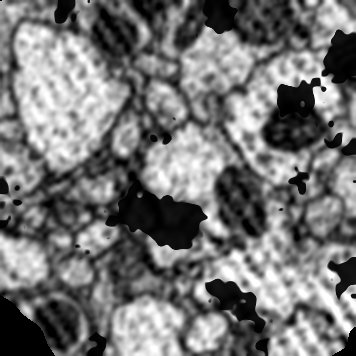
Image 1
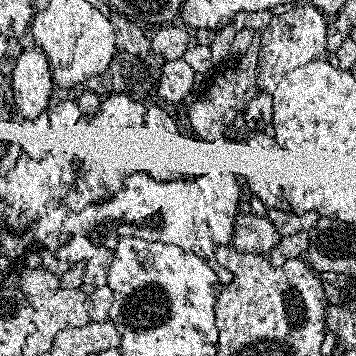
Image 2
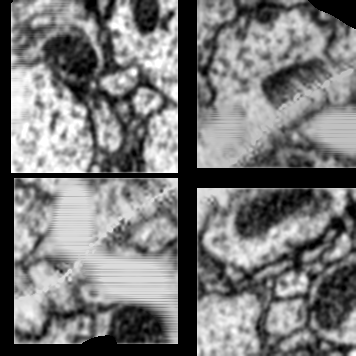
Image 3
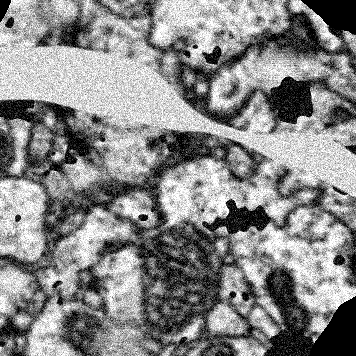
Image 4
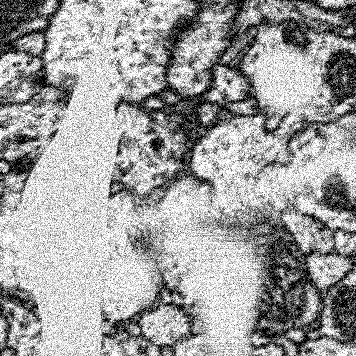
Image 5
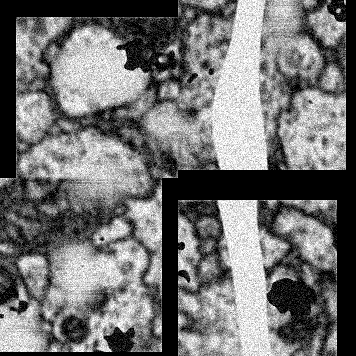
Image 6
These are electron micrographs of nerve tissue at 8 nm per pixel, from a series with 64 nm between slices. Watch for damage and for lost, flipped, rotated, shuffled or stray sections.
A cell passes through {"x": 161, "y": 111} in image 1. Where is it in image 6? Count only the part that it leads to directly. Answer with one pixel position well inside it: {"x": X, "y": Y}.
{"x": 210, "y": 271}

